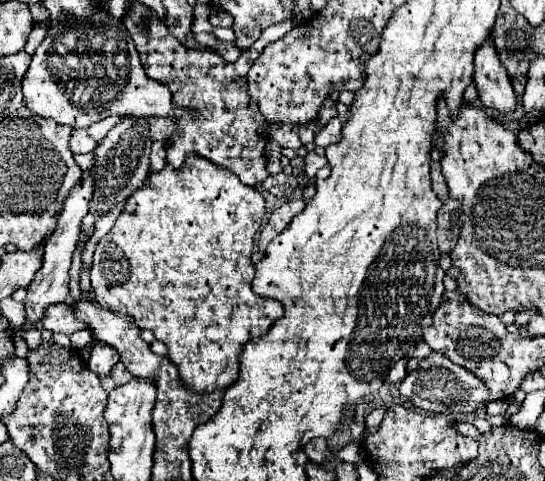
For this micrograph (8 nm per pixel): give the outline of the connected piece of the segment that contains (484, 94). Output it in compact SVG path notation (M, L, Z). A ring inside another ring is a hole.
M487 36L487 40L475 52L473 80L479 90L479 100L483 106L495 108L501 112L515 110L517 96L513 92L507 70L499 60L499 52L495 48L493 36Z

